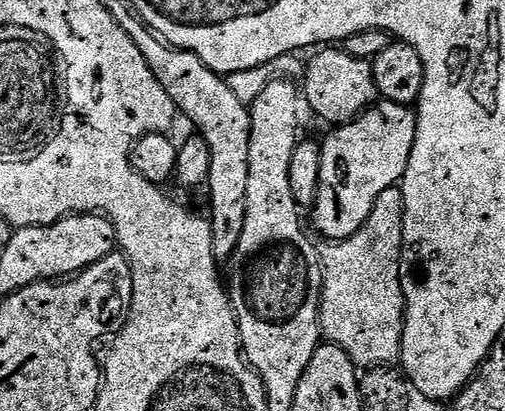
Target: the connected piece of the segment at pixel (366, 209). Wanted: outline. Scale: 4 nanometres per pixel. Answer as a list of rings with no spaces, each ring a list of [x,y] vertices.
[[[383,101],[349,124],[330,130],[327,142],[324,140],[321,145],[323,170],[313,206],[315,229],[320,238],[344,241],[366,223],[375,210],[377,195],[396,188],[402,182],[418,130],[416,110],[392,101]]]

